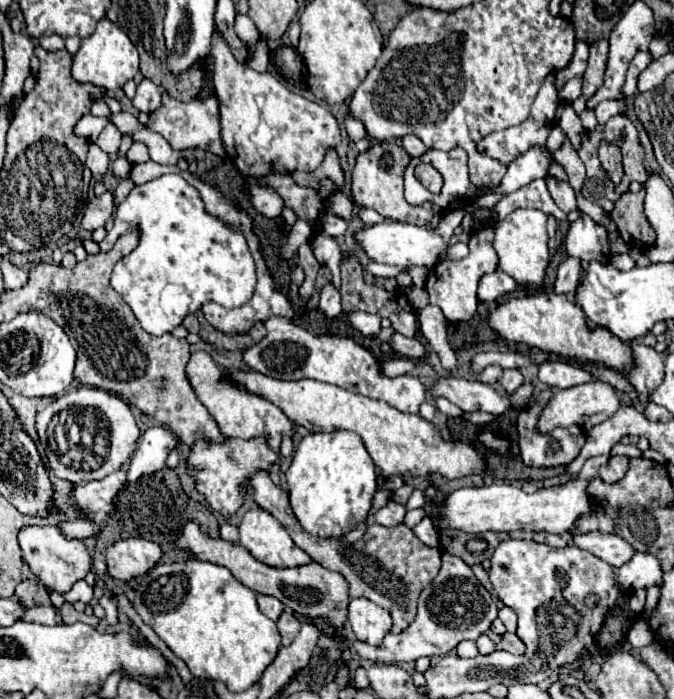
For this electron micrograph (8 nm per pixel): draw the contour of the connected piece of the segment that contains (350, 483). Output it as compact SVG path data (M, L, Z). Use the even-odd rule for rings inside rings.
M354 431L310 433L300 439L294 461L286 471L290 505L300 525L316 537L346 535L354 523L364 521L376 493L376 465L362 437ZM322 521L332 525L318 525Z

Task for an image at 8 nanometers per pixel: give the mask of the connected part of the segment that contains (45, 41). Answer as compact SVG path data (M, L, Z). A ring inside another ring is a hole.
M42 35L38 39L38 43L48 51L58 51L58 49L64 47L64 37L60 37L60 35Z

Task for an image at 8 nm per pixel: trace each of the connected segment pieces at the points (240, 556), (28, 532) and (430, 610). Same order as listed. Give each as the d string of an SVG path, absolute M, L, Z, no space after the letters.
M194 521L186 523L186 527L178 535L178 539L174 541L174 547L190 551L196 559L212 561L216 565L226 567L244 587L248 587L260 595L272 595L300 615L326 617L336 627L338 635L342 635L342 647L346 647L346 661L352 659L348 639L344 637L344 623L346 623L346 615L348 615L348 587L346 587L346 581L342 579L342 575L328 571L318 563L308 563L308 565L300 565L300 567L286 567L286 569L270 567L270 565L254 559L250 555L250 551L244 549L240 543L232 543L232 541L226 541L220 537L214 539L208 533L202 533L198 523L194 523Z
M24 527L18 535L24 561L30 565L30 571L48 587L62 593L68 593L72 585L92 569L92 557L82 541L66 539L56 527Z
M444 553L442 569L440 569L438 577L418 597L416 619L400 635L388 633L380 647L372 647L362 641L354 641L352 649L356 649L360 657L372 659L374 663L382 663L382 665L390 665L390 663L398 663L398 661L416 661L418 657L424 657L424 655L426 657L446 655L460 641L464 641L464 639L476 641L482 633L486 633L490 629L492 621L496 619L496 613L498 613L498 607L494 605L490 593L474 577L472 569L460 557Z

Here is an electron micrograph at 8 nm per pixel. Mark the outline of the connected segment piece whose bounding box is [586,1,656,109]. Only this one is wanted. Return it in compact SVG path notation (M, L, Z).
M634 1L632 7L624 13L624 17L618 21L618 25L610 33L610 51L608 51L608 61L606 61L604 83L602 83L602 87L598 87L598 91L592 97L588 97L588 101L586 101L588 109L594 109L604 99L616 99L620 95L630 61L634 59L634 55L638 51L648 51L648 43L654 39L654 35L656 35L656 29L654 29L652 9L642 1Z

